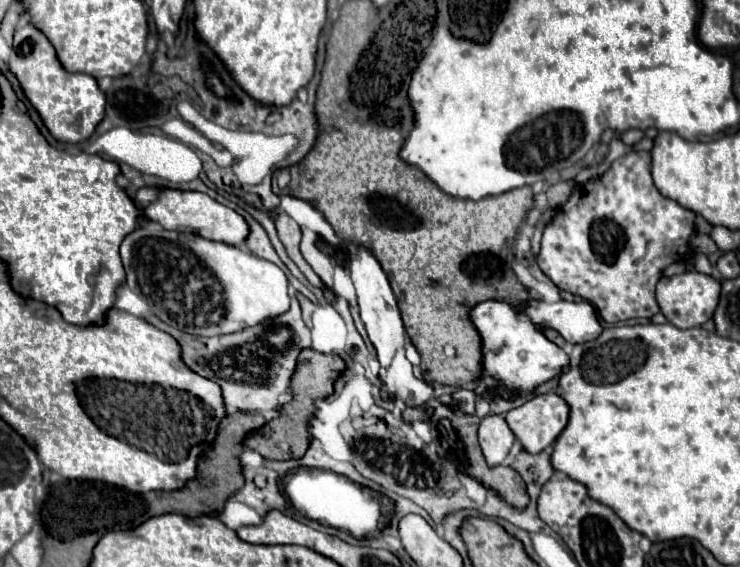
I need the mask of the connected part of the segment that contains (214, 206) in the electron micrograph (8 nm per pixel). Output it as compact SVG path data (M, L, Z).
M160 190L158 202L146 206L144 214L150 220L162 224L166 230L174 230L174 232L180 232L180 234L196 234L196 236L202 236L206 240L224 242L228 246L246 248L246 240L250 236L250 226L238 212L234 212L232 208L212 200L208 194L202 194L202 192Z

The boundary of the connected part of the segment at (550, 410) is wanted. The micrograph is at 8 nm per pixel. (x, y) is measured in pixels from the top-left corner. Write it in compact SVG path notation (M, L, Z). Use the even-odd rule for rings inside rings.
M550 392L550 394L538 394L534 398L530 398L528 402L524 402L518 408L512 408L506 414L508 426L512 428L512 432L516 434L516 438L522 442L524 450L528 450L530 454L540 454L544 450L548 450L556 438L562 434L562 430L566 428L570 418L570 406L566 404L564 398L560 398L558 394Z

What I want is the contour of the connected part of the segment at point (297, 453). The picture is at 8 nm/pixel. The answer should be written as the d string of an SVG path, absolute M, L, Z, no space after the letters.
M304 350L300 352L300 360L296 366L296 376L292 378L292 390L294 390L294 402L286 404L280 410L280 418L270 420L264 430L260 432L254 450L260 452L268 460L292 460L302 458L312 442L310 434L310 420L316 414L316 402L330 396L334 392L334 382L340 378L340 374L346 372L346 362L340 356L320 354L316 350Z

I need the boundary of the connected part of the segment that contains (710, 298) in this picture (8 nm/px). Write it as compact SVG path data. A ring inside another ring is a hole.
M692 270L692 272L684 272L670 278L664 276L656 286L656 300L660 304L662 314L668 318L670 324L678 328L694 328L694 326L702 326L714 316L718 300L720 300L720 290L722 290L720 280Z

